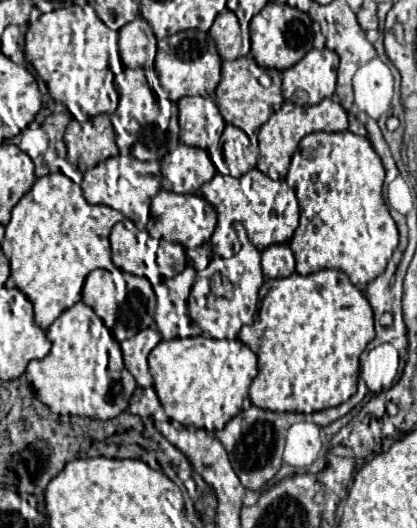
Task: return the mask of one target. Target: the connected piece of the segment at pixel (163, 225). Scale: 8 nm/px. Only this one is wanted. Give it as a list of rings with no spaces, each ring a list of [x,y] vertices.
[[[161,190],[151,201],[151,218],[147,230],[154,239],[177,242],[183,248],[197,248],[209,240],[215,226],[217,226],[217,212],[205,198],[197,194],[175,194],[169,190]]]

